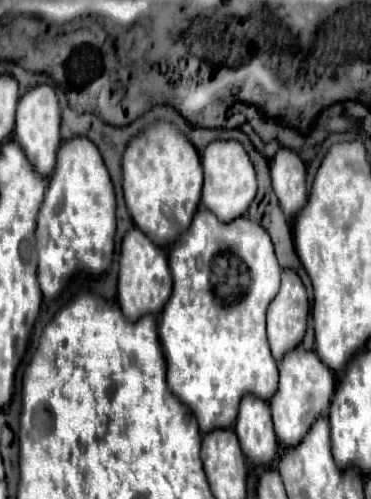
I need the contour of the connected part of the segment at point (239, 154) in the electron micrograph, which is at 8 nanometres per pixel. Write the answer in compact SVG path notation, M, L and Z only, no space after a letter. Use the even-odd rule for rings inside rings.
M235 140L211 142L203 154L203 170L205 170L203 196L201 196L203 206L207 206L221 222L231 222L243 216L257 192L255 170L253 170L253 164L249 162L245 148Z

